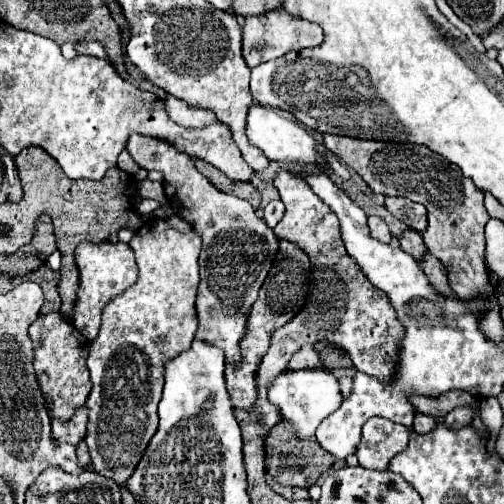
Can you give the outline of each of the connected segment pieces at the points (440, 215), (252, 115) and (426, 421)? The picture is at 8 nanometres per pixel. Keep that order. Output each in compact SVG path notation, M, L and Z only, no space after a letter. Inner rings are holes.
M324 135L324 145L354 169L370 189L406 189L406 185L412 185L410 191L416 191L418 203L428 209L428 229L422 233L424 245L428 253L442 261L450 289L464 301L476 295L490 295L484 263L484 225L490 215L484 207L484 193L478 191L454 163L424 145L364 141L340 135Z
M252 105L248 113L248 125L246 125L246 135L252 145L264 151L264 155L270 161L278 163L302 163L302 165L316 165L316 167L330 167L326 157L316 149L316 139L300 127L300 123L288 121L282 115L278 115L272 107L262 107L262 105Z
M416 413L416 415L414 415L414 431L416 431L416 433L426 433L426 431L430 431L432 427L436 427L436 421L434 421L432 417L422 415L422 413Z

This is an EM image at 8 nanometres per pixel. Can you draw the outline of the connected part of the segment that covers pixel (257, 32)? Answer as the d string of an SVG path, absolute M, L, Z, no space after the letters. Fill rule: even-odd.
M274 9L264 15L256 15L256 17L246 17L246 21L242 25L242 53L244 53L244 61L248 63L248 67L256 67L264 61L282 57L288 51L316 47L322 43L322 39L324 39L324 35L322 35L320 25L294 17L284 9Z

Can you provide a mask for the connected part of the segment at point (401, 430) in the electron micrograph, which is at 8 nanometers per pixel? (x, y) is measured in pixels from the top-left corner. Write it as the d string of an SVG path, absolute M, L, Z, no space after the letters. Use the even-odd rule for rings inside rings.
M372 417L362 427L358 461L366 469L388 469L388 461L408 445L408 429L382 417Z

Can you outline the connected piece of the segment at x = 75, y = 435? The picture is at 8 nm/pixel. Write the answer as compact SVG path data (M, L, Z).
M80 407L70 421L66 421L66 423L52 421L54 439L56 439L56 441L70 443L70 445L78 445L78 441L82 441L84 435L86 435L86 423L88 423L86 407Z

